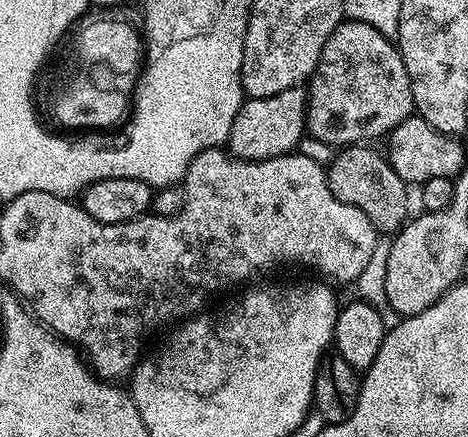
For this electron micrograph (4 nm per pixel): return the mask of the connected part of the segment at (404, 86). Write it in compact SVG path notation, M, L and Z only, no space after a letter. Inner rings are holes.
M342 20L341 25L327 39L321 62L307 82L309 106L305 112L305 127L313 141L322 141L334 147L348 147L372 142L372 137L384 138L399 123L414 116L411 78L396 44L384 37L375 27L362 21Z

